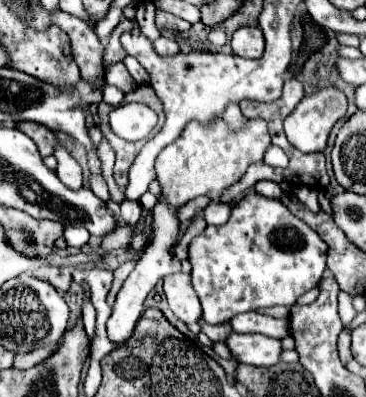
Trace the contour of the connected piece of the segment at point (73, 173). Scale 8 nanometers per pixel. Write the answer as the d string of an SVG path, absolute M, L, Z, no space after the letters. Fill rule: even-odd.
M57 145L53 155L55 155L57 161L59 161L55 173L57 173L57 177L63 181L63 185L67 185L69 189L81 189L83 175L81 175L79 163L67 153L67 149L65 149L63 145Z

